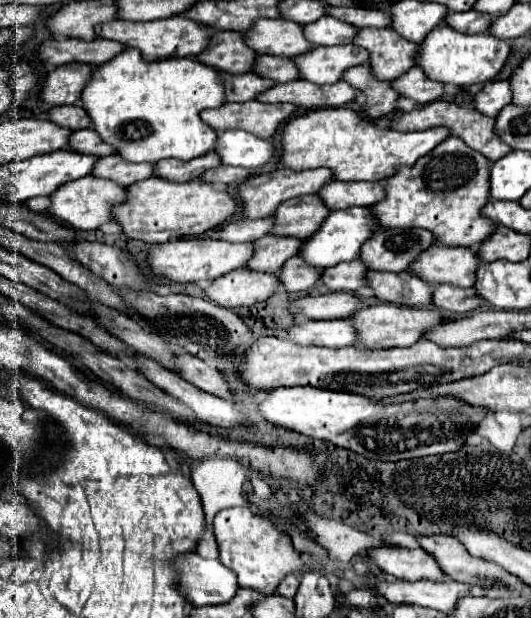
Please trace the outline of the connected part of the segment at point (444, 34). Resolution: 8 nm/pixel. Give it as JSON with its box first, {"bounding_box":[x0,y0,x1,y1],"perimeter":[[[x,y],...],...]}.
{"bounding_box":[416,24,510,86],"perimeter":[[[440,24],[440,28],[436,26],[436,30],[432,30],[432,34],[420,44],[420,62],[416,62],[416,66],[434,82],[470,86],[490,82],[504,66],[508,54],[510,44],[506,40],[498,40],[490,34],[460,34]]]}

